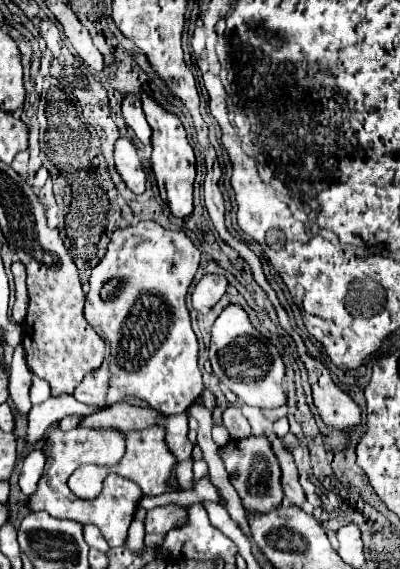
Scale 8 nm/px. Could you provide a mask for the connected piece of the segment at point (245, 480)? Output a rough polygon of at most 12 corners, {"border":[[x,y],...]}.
{"border":[[264,437],[222,447],[248,513],[284,499],[280,465]]}

